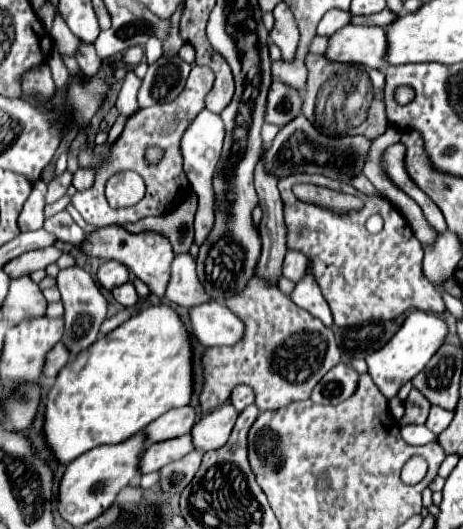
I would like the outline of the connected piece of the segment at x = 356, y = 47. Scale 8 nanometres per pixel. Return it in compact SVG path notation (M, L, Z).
M349 24L329 38L325 56L335 62L355 62L383 70L389 66L385 64L385 28Z

